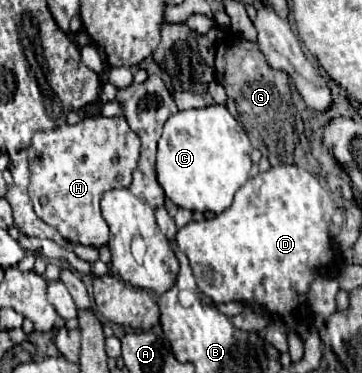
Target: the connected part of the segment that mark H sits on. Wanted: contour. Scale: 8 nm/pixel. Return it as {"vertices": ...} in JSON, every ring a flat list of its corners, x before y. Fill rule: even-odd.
{"vertices":[[89,116,73,126,63,124,49,132,35,132,27,148,31,168,29,196,35,214,71,244,95,248,107,244,109,226,101,216,99,200,107,190,131,184,131,172,139,162,139,144,139,136,123,116]]}

